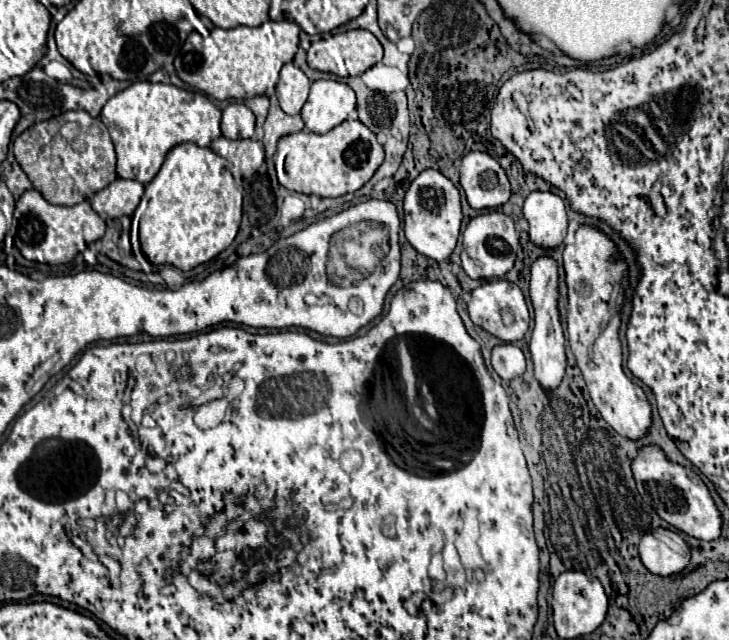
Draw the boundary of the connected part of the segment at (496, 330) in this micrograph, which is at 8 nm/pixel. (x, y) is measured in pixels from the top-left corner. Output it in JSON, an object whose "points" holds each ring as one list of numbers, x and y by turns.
{"points":[[506,279,488,281,488,283,480,285,478,289,474,289,472,299,468,303,468,313,470,313,470,319,476,327,488,331,490,335,498,337,504,343,518,343,518,341,524,339,524,335,528,331,530,315,528,315,524,295,522,295,518,285,514,285]]}

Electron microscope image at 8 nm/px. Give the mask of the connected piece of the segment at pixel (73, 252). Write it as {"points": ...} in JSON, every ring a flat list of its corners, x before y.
{"points":[[36,189,26,191,14,209,14,219,10,227,10,235,14,239,14,245,20,249,20,253,38,263,48,265,64,265,72,261,76,255,82,253,89,243,86,243,86,215,78,213,78,205,74,207,60,207,48,203]]}

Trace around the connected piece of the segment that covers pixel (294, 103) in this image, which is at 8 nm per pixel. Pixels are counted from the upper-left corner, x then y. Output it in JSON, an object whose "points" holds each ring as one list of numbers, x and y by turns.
{"points":[[288,63,282,67,280,81,276,85,276,97,284,113,288,115,300,113,302,105,308,99,308,89,310,89,308,77,294,63]]}

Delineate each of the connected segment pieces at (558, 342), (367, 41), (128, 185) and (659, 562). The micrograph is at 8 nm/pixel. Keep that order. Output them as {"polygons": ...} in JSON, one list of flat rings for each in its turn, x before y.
{"polygons":[[[540,257,532,263,530,275,530,299,534,307,534,329,530,337,530,353,534,363,534,373,540,385,550,391,560,385,566,369,566,353,564,353,564,333,558,311,558,265,552,257]],[[346,31,346,33,334,33,334,35,322,35,318,41,312,43,308,49,308,65,318,71,334,73,338,77,350,77,350,75,362,75,366,69,382,61,382,45,370,31]],[[118,177,108,187,98,191,90,199,90,205,102,219,118,219,118,217,134,213,142,193,144,193,142,183]],[[656,529,646,533,638,545,644,567,656,575,676,575,690,561,690,547,686,541,670,529]]]}

